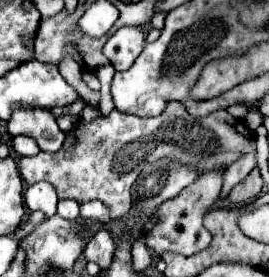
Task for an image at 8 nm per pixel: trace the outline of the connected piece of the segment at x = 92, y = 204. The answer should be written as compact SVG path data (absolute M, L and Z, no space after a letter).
M97 200L82 203L80 205L80 216L83 218L97 219L102 224L108 224L112 221L109 209Z

